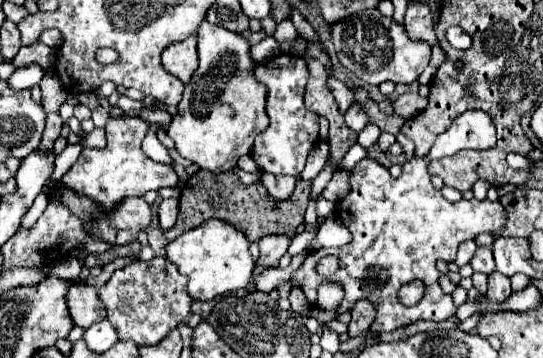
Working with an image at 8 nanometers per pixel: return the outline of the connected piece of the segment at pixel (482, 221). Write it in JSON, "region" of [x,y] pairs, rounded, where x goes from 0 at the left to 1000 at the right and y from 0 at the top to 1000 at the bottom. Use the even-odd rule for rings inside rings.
{"region":[[[858,310],[851,316],[825,366],[818,366],[796,405],[792,427],[781,439],[759,439],[740,461],[740,489],[733,500],[726,500],[715,472],[707,461],[700,461],[696,450],[674,439],[667,444],[652,478],[648,478],[648,528],[645,539],[622,561],[619,573],[619,595],[622,606],[637,623],[641,645],[648,651],[648,673],[641,684],[630,684],[622,696],[615,696],[615,707],[626,718],[626,751],[608,774],[608,779],[593,779],[578,763],[578,740],[593,723],[593,718],[564,718],[564,729],[556,735],[556,746],[549,751],[549,763],[541,757],[541,779],[549,785],[549,796],[556,802],[556,785],[622,785],[634,807],[634,835],[622,852],[619,874],[634,874],[641,869],[659,835],[681,835],[692,858],[700,858],[700,869],[707,874],[707,925],[722,925],[729,913],[740,908],[755,908],[762,897],[773,891],[792,891],[792,897],[821,897],[829,885],[836,885],[840,874],[840,852],[832,841],[832,824],[821,824],[810,796],[807,796],[807,774],[810,757],[803,751],[803,729],[818,723],[818,729],[836,729],[840,723],[840,696],[843,679],[858,673],[858,668],[873,668],[880,651],[913,651],[924,640],[928,628],[928,578],[917,561],[880,561],[880,556],[866,556],[866,561],[843,561],[843,567],[829,567],[825,556],[818,556],[818,545],[796,522],[792,511],[792,483],[788,483],[788,455],[796,444],[810,444],[821,433],[836,433],[851,416],[906,416],[913,405],[913,360],[910,344],[902,332],[899,316],[891,310]],[[773,779],[785,791],[785,818],[781,835],[762,852],[762,858],[740,858],[729,835],[733,807],[751,791]]]}

